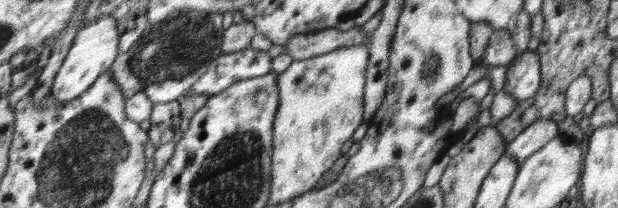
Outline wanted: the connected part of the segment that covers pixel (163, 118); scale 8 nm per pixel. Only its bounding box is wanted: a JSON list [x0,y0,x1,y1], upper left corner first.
[147,100,181,148]

